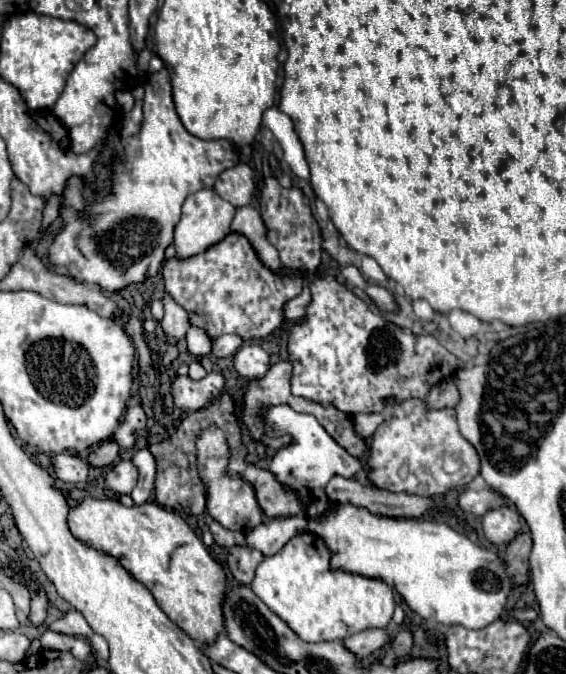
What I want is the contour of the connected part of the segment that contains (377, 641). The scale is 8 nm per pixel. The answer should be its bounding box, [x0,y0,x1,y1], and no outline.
[344,628,390,658]

